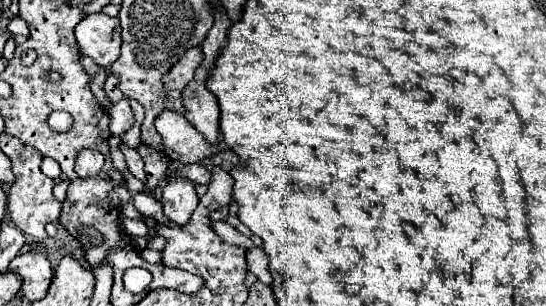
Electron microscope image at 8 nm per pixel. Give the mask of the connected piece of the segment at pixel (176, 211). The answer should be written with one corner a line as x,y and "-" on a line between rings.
188,180
168,182
162,192
162,208
164,214
178,224
186,224
198,206
198,196
194,192
194,184

